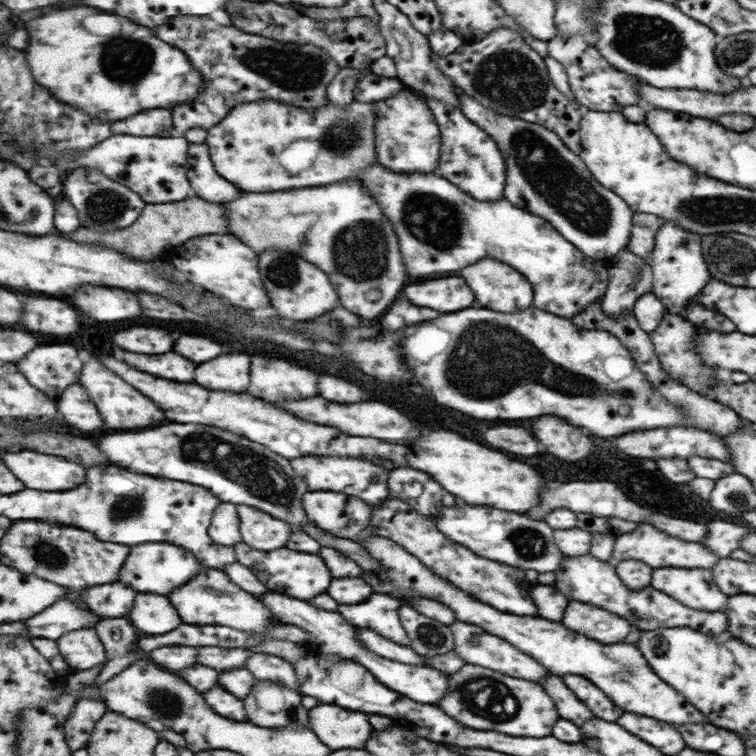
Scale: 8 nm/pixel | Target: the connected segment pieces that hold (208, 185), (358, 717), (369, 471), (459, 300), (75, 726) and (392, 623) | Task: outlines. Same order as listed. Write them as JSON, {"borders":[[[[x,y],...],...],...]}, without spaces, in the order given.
{"borders":[[[[191,144],[189,160],[190,181],[196,190],[195,195],[209,202],[226,203],[239,198],[240,188],[220,175],[212,158],[208,144]]],[[[320,704],[312,710],[312,732],[316,732],[332,750],[364,748],[372,736],[372,726],[362,712]]],[[[304,456],[291,462],[292,468],[304,480],[308,480],[308,488],[314,490],[330,490],[330,492],[348,492],[352,496],[360,496],[362,500],[368,500],[370,504],[376,504],[380,500],[388,498],[388,470],[380,468],[366,460],[356,458],[332,458],[332,456]]],[[[460,276],[410,284],[404,288],[404,294],[412,304],[434,308],[438,312],[458,312],[474,302],[472,290]]],[[[80,699],[80,702],[76,705],[75,711],[72,712],[70,719],[67,722],[67,738],[72,747],[72,751],[76,753],[82,748],[88,749],[92,740],[92,734],[98,727],[100,720],[104,718],[104,715],[109,711],[109,706],[102,700],[90,700]]],[[[376,594],[372,596],[372,600],[366,600],[356,606],[338,606],[338,612],[342,616],[348,616],[348,620],[352,620],[352,624],[360,628],[372,628],[384,638],[396,640],[396,644],[412,646],[398,618],[400,606],[402,606],[400,600],[388,594]]]]}

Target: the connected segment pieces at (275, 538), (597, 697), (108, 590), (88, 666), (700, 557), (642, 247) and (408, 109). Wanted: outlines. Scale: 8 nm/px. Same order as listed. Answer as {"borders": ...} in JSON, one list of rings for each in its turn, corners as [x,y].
{"borders":[[[[241,504],[239,514],[244,528],[244,542],[252,544],[252,548],[270,552],[282,548],[290,538],[290,526],[282,520],[276,520],[271,513],[263,509]]],[[[562,675],[560,678],[568,689],[576,692],[576,697],[580,696],[580,700],[584,700],[584,704],[588,704],[592,712],[596,712],[598,718],[610,723],[615,723],[622,718],[623,708],[620,708],[602,689],[587,680],[585,676]]],[[[123,582],[104,584],[82,592],[82,600],[90,603],[96,615],[112,618],[129,617],[140,591]]],[[[95,628],[70,632],[57,642],[75,672],[92,670],[108,662],[107,648]]],[[[642,524],[634,532],[622,534],[616,540],[614,554],[608,560],[608,564],[616,566],[622,560],[640,560],[640,562],[644,562],[644,564],[648,564],[652,568],[666,568],[666,566],[678,566],[678,568],[712,568],[720,558],[718,558],[716,552],[704,548],[702,543],[684,542],[680,538],[674,538],[674,536],[668,536],[668,534],[660,532],[660,530],[656,530],[650,524]]],[[[634,212],[632,217],[631,240],[626,250],[649,260],[648,253],[654,250],[655,236],[664,220],[654,214]]],[[[404,88],[392,98],[380,100],[375,105],[375,132],[380,136],[380,148],[377,147],[378,163],[392,173],[424,173],[440,176],[442,130],[427,102],[408,88]]]]}

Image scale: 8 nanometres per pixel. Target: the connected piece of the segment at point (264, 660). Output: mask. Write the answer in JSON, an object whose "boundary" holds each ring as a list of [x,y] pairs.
{"boundary":[[[253,654],[247,659],[244,668],[248,669],[258,681],[270,680],[285,688],[296,688],[300,691],[298,673],[290,662],[270,654]]]}

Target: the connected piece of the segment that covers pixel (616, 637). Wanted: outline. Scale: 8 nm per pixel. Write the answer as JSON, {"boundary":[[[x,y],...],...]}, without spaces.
{"boundary":[[[576,600],[569,601],[560,623],[565,628],[604,645],[621,643],[634,628],[623,617],[594,604]]]}

